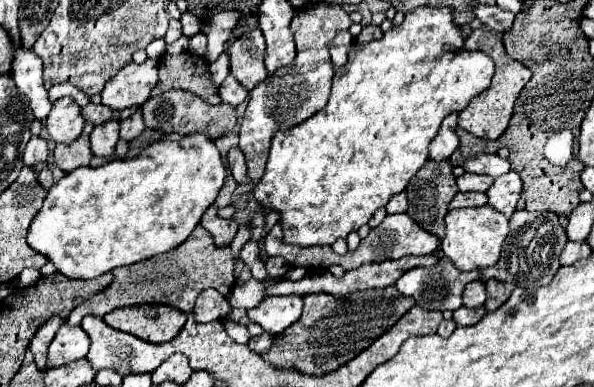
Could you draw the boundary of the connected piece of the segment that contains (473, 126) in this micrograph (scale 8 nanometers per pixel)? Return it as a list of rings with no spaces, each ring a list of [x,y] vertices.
[[[473,30],[473,34],[465,38],[465,50],[481,50],[481,52],[489,54],[495,62],[495,74],[493,74],[491,86],[487,90],[483,90],[477,98],[473,98],[473,102],[469,102],[469,106],[465,110],[459,112],[459,126],[479,138],[497,140],[509,124],[509,118],[513,114],[513,104],[515,104],[521,88],[531,78],[531,70],[505,54],[501,34],[495,36],[493,30]]]

